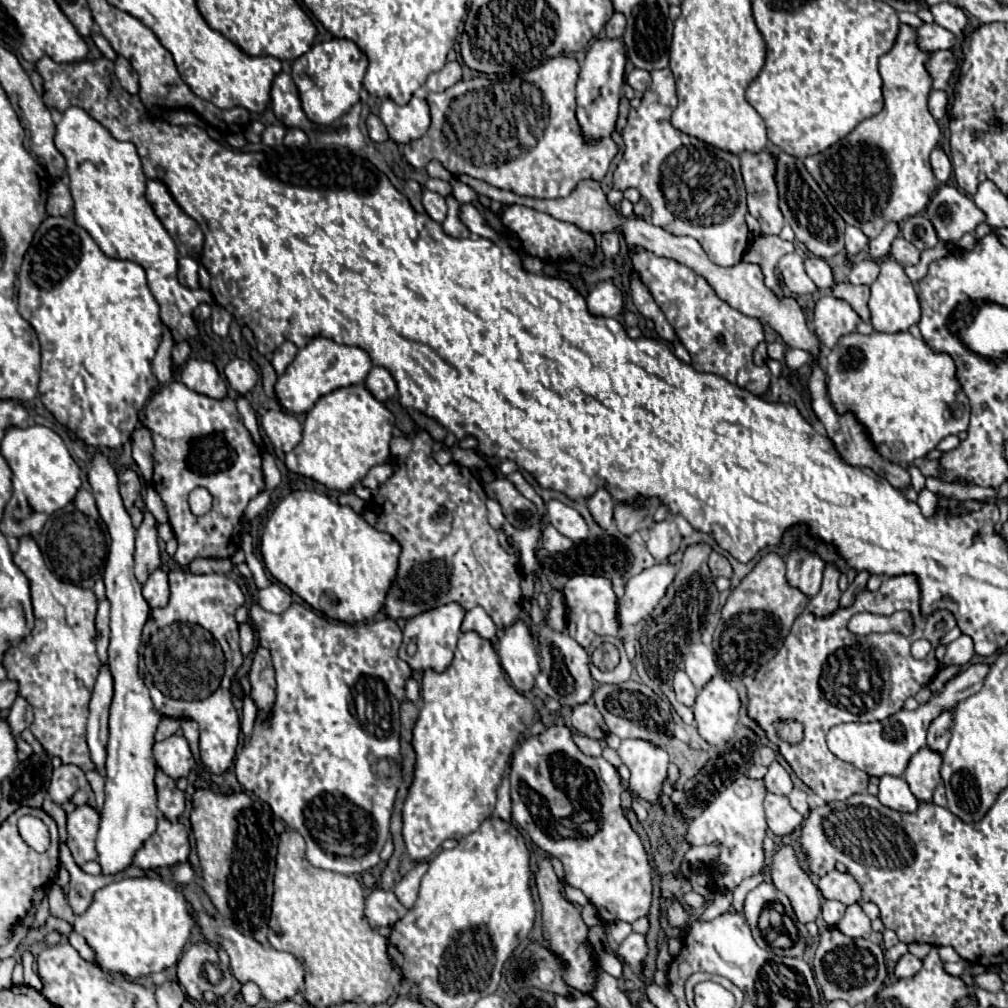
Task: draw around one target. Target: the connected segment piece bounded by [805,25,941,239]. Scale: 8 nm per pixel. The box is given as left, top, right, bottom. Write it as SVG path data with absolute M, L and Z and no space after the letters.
M901 25L893 49L879 59L879 73L883 77L883 97L885 97L883 111L859 123L845 139L841 139L827 151L805 159L807 171L811 171L813 179L819 183L821 191L827 195L835 211L845 219L847 225L861 229L869 239L877 237L887 223L891 221L901 223L921 213L939 185L929 165L929 153L937 145L941 131L927 109L927 97L931 91L931 77L925 71L927 59L929 55L919 51L915 43L915 29L911 29L909 25Z

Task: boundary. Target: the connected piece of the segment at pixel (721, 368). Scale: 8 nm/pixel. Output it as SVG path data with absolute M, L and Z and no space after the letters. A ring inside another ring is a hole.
M639 249L633 255L633 267L643 285L651 291L659 309L665 313L671 327L675 329L679 341L689 351L695 369L719 375L729 383L751 391L753 395L763 395L769 389L769 367L757 367L753 363L753 351L763 341L763 325L759 323L759 319L751 319L729 307L713 293L703 277L695 275L689 267L675 263L673 259L663 259L651 255L651 251ZM717 335L723 335L721 345L715 341Z

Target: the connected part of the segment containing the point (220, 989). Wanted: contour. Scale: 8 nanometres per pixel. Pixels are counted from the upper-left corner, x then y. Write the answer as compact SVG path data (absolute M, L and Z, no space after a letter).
M207 941L193 943L177 963L177 981L189 997L201 1001L203 991L225 995L233 985L229 967L219 961L217 949Z

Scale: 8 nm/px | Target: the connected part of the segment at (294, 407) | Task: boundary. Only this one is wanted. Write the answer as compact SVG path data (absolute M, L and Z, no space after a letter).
M315 337L307 347L299 349L293 363L287 367L283 375L279 375L275 383L275 395L279 405L289 413L307 413L315 401L335 389L359 385L365 381L369 369L373 367L369 355L359 347L347 347L339 345L325 337Z

